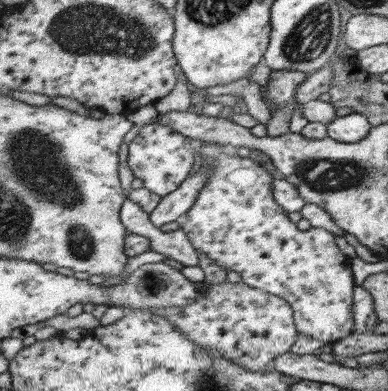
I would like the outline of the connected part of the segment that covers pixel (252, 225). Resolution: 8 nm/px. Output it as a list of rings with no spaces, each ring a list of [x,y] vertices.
[[[195,143],[200,146],[198,165],[212,166],[213,176],[208,178],[208,183],[198,195],[195,205],[180,221],[194,248],[202,250],[218,267],[240,274],[244,283],[285,298],[293,306],[299,333],[331,344],[349,337],[355,332],[353,298],[356,287],[351,258],[340,250],[334,233],[316,227],[307,231],[300,230],[288,218],[288,212],[274,199],[274,176],[254,160],[248,157],[239,158],[238,152],[237,155],[224,154],[224,145],[218,143]]]

